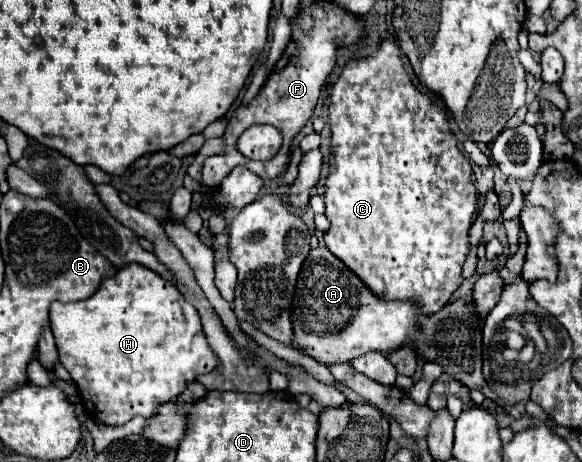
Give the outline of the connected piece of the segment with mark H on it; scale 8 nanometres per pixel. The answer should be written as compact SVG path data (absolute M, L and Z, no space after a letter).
M140 264L120 268L114 278L102 280L96 294L86 300L72 304L54 302L50 306L50 328L60 362L78 384L86 410L106 426L124 426L134 416L156 416L160 404L174 400L196 376L212 372L220 362L208 346L196 308L174 284Z

